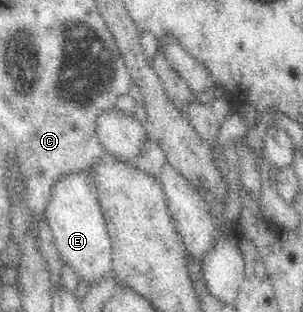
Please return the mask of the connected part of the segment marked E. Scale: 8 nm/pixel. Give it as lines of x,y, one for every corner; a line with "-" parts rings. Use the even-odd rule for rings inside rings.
79,170
62,177
52,191
52,201
44,215
52,231
55,252
59,254
62,263
67,263
84,284
100,282
112,269
112,248
96,195
88,185
88,175

